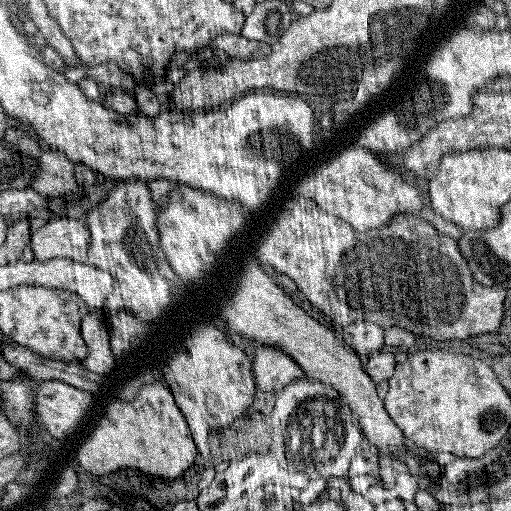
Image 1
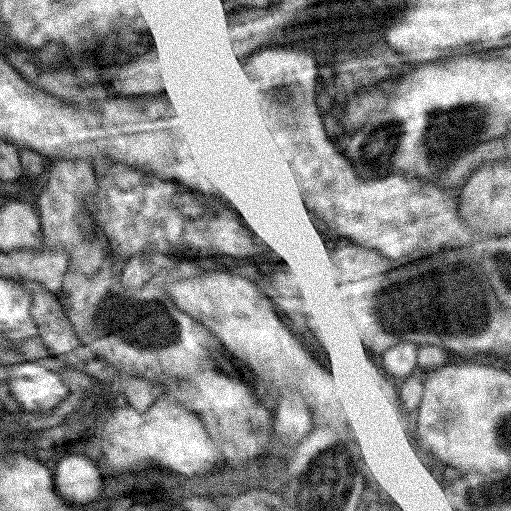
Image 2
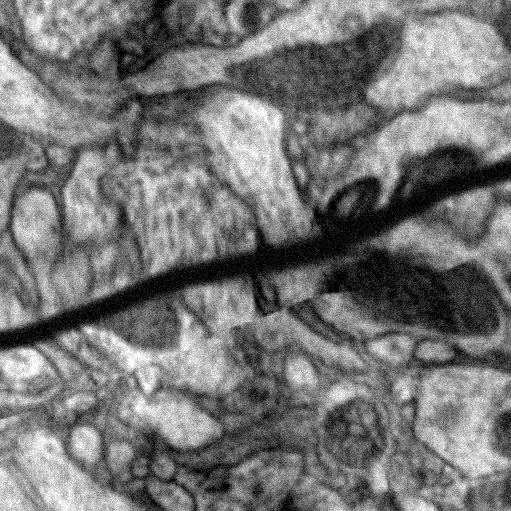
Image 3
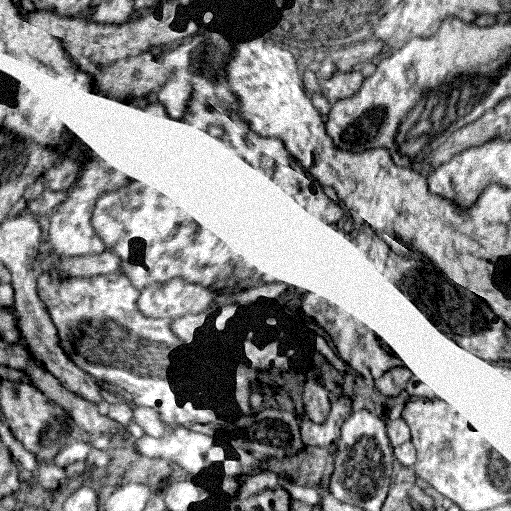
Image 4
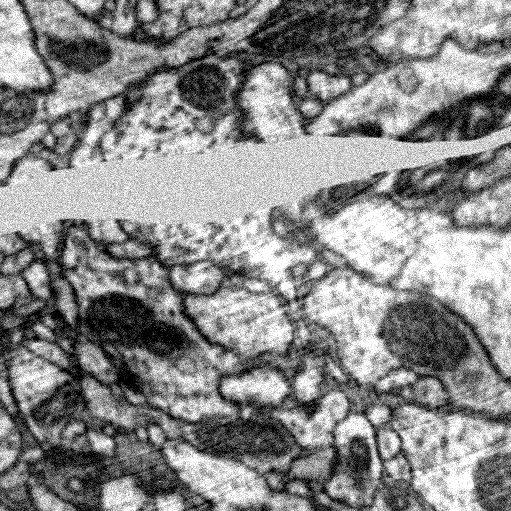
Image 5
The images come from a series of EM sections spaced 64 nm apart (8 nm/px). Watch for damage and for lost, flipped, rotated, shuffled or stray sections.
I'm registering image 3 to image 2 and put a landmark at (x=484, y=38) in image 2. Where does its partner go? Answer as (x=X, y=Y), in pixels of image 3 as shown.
(x=464, y=81)

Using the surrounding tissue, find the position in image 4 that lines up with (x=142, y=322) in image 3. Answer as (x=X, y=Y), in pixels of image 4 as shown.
(x=154, y=364)

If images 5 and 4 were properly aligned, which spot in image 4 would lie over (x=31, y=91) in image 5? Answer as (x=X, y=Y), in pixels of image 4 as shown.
(x=32, y=133)

